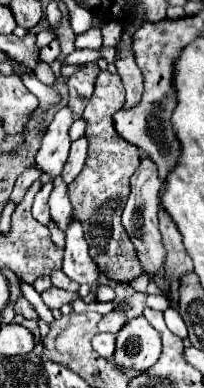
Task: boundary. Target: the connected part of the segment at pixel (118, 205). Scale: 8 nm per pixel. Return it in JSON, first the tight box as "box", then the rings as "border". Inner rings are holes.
{"box":[68,70,142,286],"border":[[[100,70],[94,94],[82,114],[82,120],[86,122],[84,136],[88,140],[88,158],[76,180],[68,184],[68,196],[74,208],[74,216],[84,228],[84,238],[90,246],[92,260],[96,262],[96,266],[104,276],[108,276],[116,284],[126,286],[142,274],[138,252],[120,220],[120,214],[124,210],[130,192],[130,176],[134,174],[140,162],[140,150],[134,148],[134,144],[120,138],[114,130],[112,114],[122,106],[124,106],[122,80],[114,72]]]}

